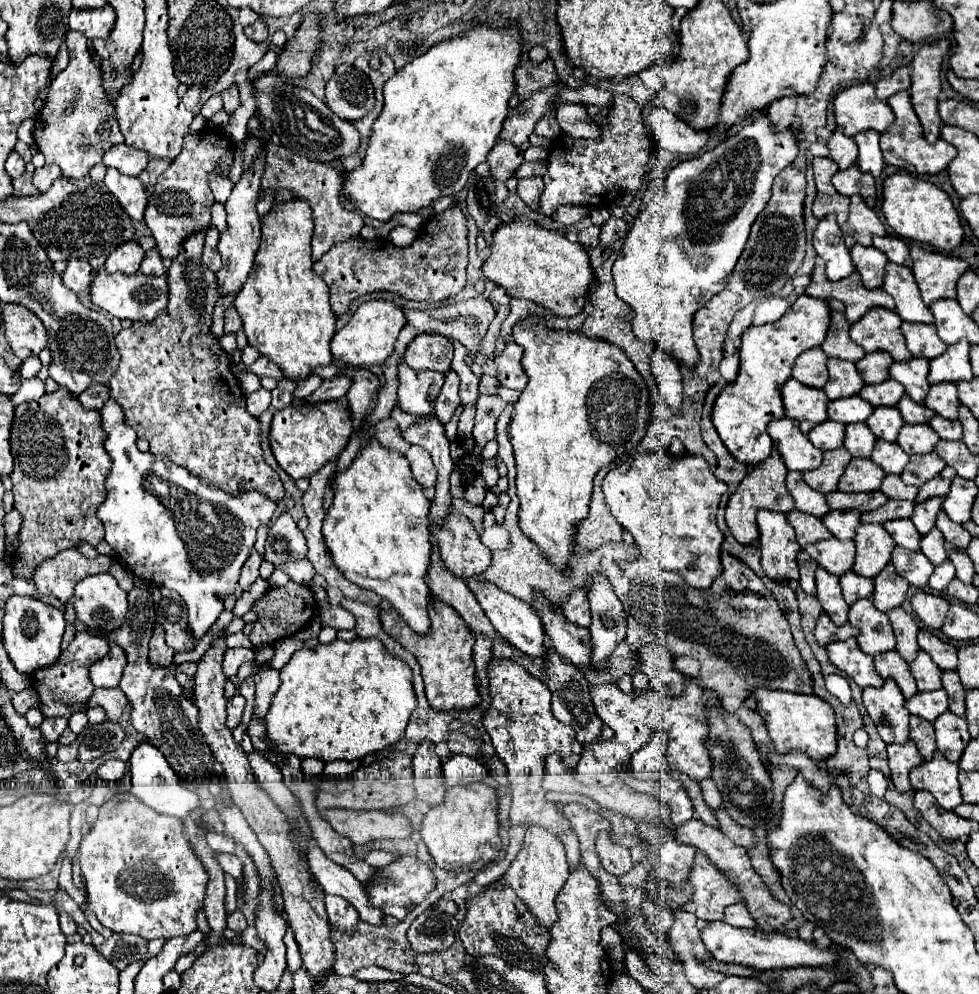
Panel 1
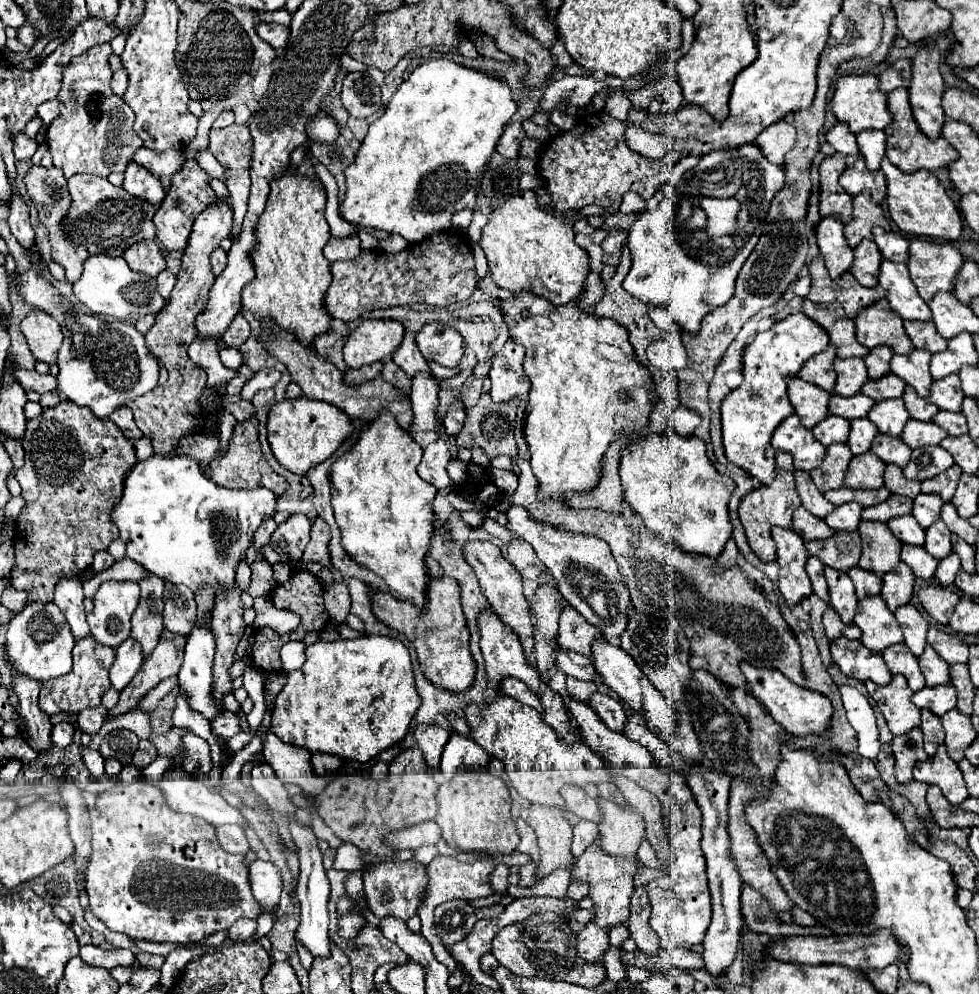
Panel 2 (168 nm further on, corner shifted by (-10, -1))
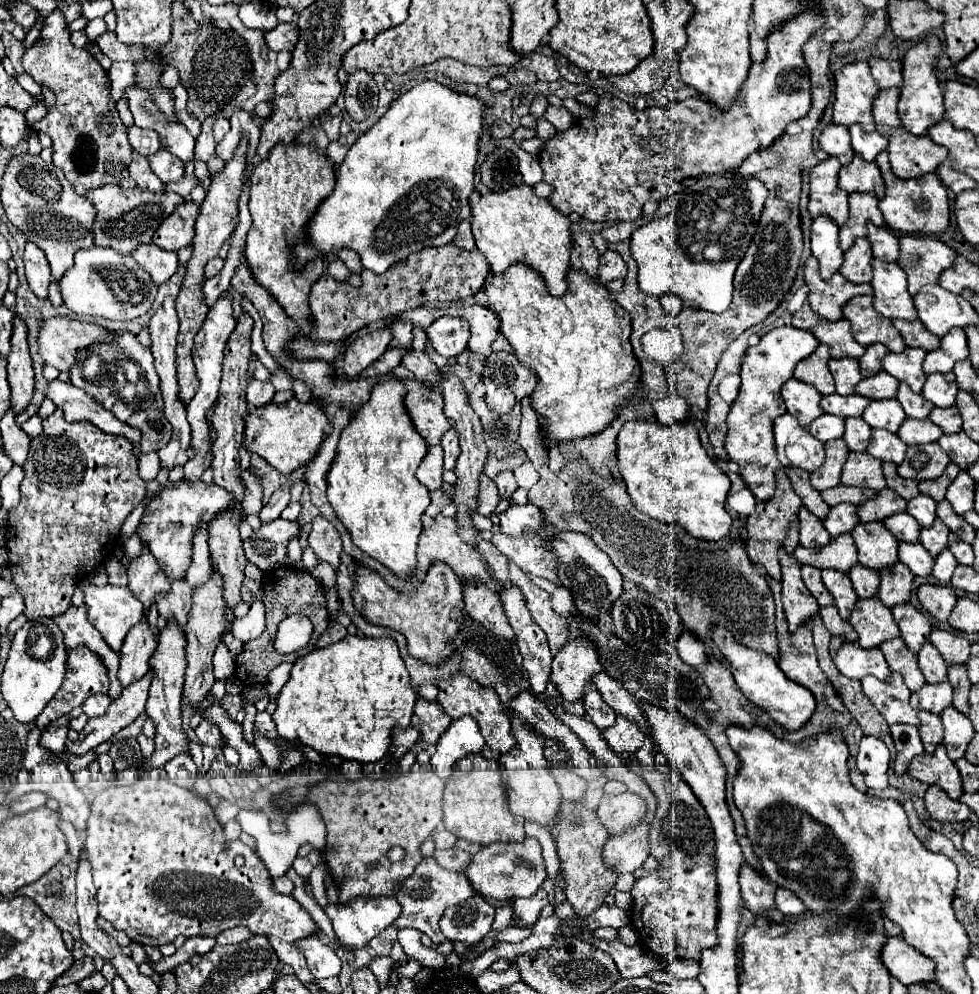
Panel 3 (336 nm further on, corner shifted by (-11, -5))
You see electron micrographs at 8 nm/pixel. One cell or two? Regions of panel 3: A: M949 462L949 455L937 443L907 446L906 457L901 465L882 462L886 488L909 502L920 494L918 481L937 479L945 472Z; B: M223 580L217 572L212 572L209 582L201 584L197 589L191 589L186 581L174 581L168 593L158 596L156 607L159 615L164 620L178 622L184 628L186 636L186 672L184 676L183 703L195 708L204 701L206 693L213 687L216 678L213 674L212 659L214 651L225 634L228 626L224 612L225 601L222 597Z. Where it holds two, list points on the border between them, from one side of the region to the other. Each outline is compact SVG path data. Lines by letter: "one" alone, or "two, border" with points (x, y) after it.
A: two, border (898, 466), (897, 473), (899, 475), (917, 481)
B: two, border (194, 590), (192, 592), (187, 622), (183, 627)

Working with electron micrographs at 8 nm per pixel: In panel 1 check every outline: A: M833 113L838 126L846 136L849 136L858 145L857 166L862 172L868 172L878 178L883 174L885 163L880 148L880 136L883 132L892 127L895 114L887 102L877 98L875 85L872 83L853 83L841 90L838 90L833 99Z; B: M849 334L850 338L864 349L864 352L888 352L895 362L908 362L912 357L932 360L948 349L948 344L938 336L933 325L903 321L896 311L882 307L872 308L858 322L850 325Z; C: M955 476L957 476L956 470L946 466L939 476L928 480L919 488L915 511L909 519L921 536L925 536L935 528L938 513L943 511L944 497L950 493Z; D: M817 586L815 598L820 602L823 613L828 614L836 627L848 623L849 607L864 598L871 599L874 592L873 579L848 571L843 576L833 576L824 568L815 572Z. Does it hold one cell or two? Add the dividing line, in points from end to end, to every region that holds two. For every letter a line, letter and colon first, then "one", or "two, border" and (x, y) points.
A: two, border (880, 134), (875, 129), (864, 129), (853, 139)
B: two, border (902, 320), (900, 330), (906, 347), (913, 356)
C: two, border (943, 498), (934, 496), (921, 503), (915, 503)
D: two, border (839, 577), (838, 582), (841, 594), (849, 606)

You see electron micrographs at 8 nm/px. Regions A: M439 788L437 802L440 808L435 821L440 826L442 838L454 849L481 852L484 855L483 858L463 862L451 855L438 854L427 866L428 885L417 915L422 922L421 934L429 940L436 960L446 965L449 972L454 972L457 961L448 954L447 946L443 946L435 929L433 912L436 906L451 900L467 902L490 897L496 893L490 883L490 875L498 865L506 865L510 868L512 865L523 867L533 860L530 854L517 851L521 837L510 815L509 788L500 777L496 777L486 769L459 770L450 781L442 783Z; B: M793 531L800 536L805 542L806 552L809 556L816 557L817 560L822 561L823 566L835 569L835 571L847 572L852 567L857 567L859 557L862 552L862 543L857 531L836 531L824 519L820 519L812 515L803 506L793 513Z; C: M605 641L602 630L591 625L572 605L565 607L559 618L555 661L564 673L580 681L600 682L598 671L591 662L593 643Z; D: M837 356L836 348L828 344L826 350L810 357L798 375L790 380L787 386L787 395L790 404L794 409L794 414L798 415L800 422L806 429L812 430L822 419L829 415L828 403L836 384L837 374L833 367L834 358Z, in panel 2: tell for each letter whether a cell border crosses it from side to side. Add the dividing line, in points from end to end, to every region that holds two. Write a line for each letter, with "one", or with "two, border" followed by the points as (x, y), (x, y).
A: two, border (516, 850), (514, 849), (509, 853), (494, 852), (484, 855)
B: two, border (835, 532), (826, 538), (805, 542)
C: two, border (556, 647), (564, 651), (579, 652), (590, 658)
D: two, border (796, 376), (815, 384), (830, 394)

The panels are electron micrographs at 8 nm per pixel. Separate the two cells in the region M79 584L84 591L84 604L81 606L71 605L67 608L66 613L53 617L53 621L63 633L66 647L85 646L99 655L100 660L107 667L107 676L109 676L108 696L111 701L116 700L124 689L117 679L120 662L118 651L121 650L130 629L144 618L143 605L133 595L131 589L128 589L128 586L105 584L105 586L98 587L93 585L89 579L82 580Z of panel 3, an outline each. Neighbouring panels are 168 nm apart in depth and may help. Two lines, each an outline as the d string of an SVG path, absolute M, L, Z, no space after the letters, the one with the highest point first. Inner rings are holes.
M89 579L82 580L79 584L84 591L88 621L93 624L98 633L101 633L103 640L113 651L120 651L127 633L144 618L141 601L133 595L128 586L105 584L105 586L98 587L93 585Z
M85 604L81 606L71 605L67 608L66 613L53 617L53 621L58 625L60 632L63 633L66 647L85 646L99 655L100 660L107 667L107 676L109 676L110 689L108 696L111 701L116 700L124 689L117 679L119 654L105 643L101 633L98 633L93 624L88 621L87 613L88 609Z

